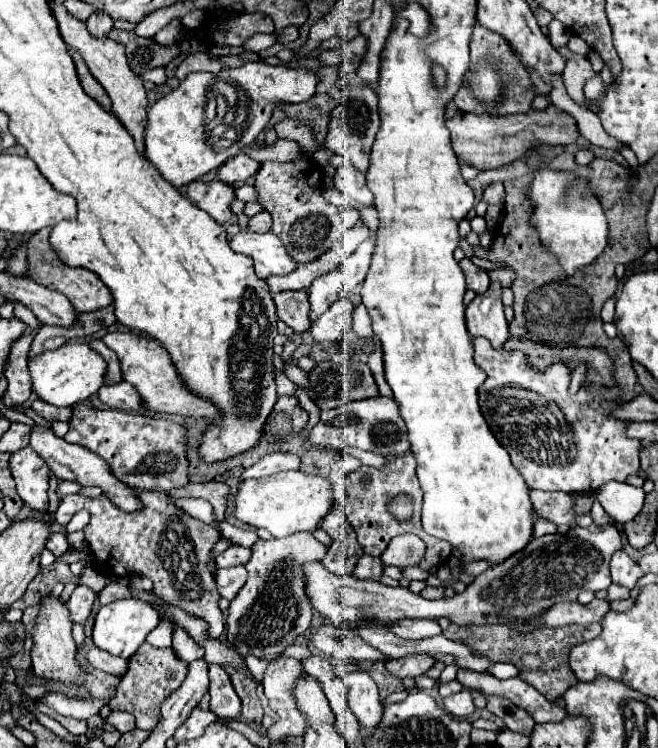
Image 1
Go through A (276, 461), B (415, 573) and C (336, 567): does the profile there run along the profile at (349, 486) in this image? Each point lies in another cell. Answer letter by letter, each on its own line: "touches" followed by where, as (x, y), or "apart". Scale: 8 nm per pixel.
A: apart
B: touches (425, 570)
C: touches (352, 527)

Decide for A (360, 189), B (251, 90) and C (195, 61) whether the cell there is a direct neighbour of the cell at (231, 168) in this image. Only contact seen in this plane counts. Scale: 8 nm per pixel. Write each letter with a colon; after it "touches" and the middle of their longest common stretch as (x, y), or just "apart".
A: apart
B: touches (228, 160)
C: apart

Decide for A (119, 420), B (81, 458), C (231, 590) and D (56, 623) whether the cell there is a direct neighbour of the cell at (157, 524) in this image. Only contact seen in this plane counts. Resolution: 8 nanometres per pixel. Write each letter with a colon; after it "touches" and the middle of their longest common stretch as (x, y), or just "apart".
A: touches (161, 491)
B: touches (124, 510)
C: touches (216, 586)
D: apart

